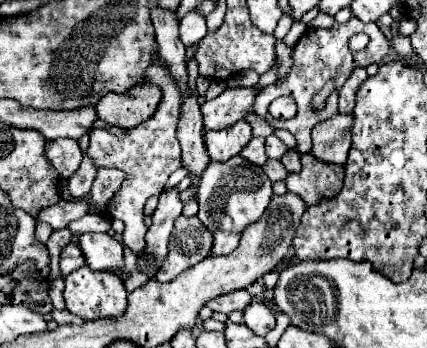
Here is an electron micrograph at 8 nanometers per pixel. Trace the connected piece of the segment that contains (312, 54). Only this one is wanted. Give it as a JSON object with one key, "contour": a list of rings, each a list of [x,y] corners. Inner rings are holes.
{"contour":[[[352,18],[348,20],[346,24],[334,24],[332,28],[310,28],[300,40],[298,44],[294,46],[292,50],[292,68],[288,72],[288,76],[284,80],[278,80],[274,82],[272,86],[266,86],[258,96],[256,96],[256,102],[254,102],[254,112],[258,116],[262,116],[272,128],[286,128],[288,132],[294,134],[296,142],[298,142],[298,152],[310,152],[312,148],[312,140],[310,140],[310,130],[314,124],[322,122],[322,120],[328,120],[328,116],[332,118],[334,114],[338,114],[338,90],[342,88],[346,76],[350,76],[352,68],[356,66],[370,66],[370,64],[378,64],[384,56],[388,54],[388,40],[384,38],[384,34],[380,32],[380,28],[376,24],[364,24],[360,22],[358,18]],[[356,32],[368,32],[370,36],[370,44],[366,50],[362,52],[350,52],[348,48],[348,38]],[[328,80],[334,80],[336,84],[336,90],[328,96],[326,100],[326,106],[322,110],[316,110],[312,108],[312,100],[314,96],[322,90],[322,86],[328,82]],[[280,96],[292,96],[298,104],[298,114],[292,118],[292,120],[276,120],[268,114],[268,104]]]}

